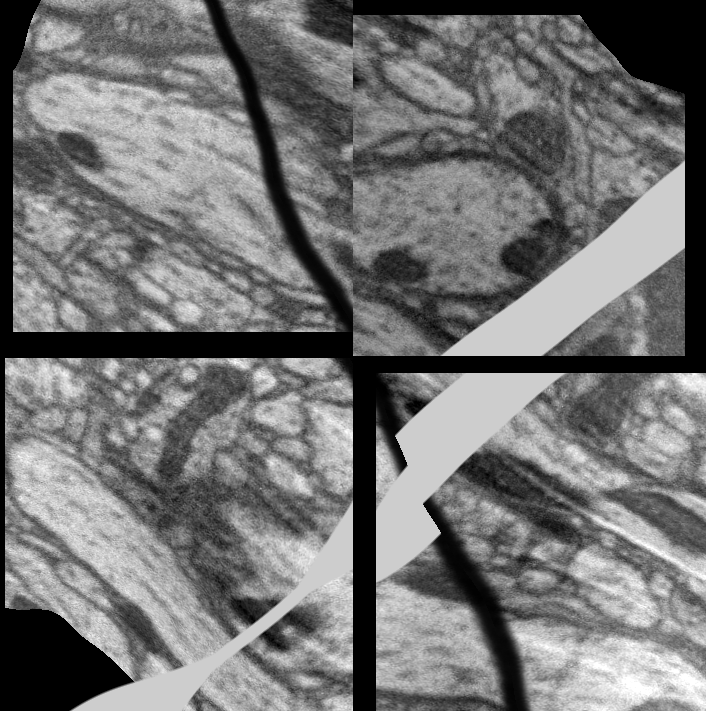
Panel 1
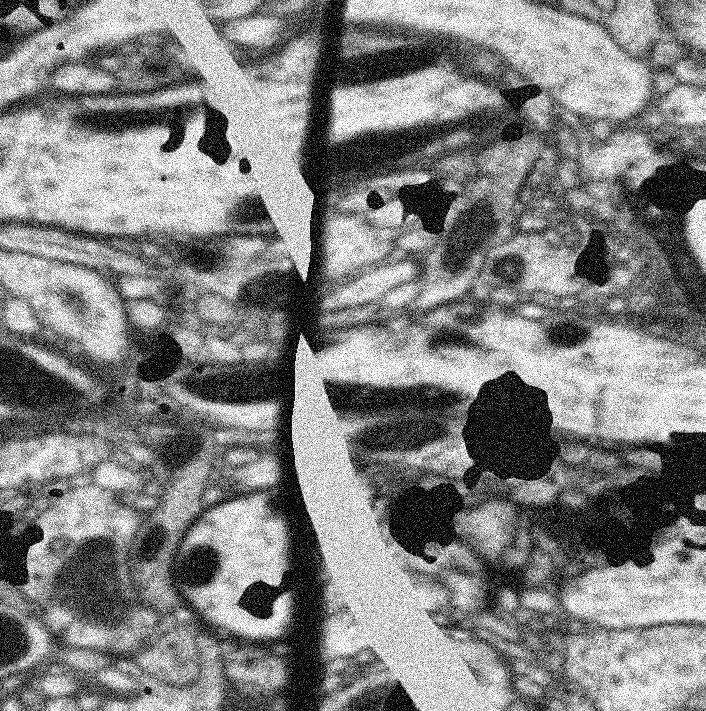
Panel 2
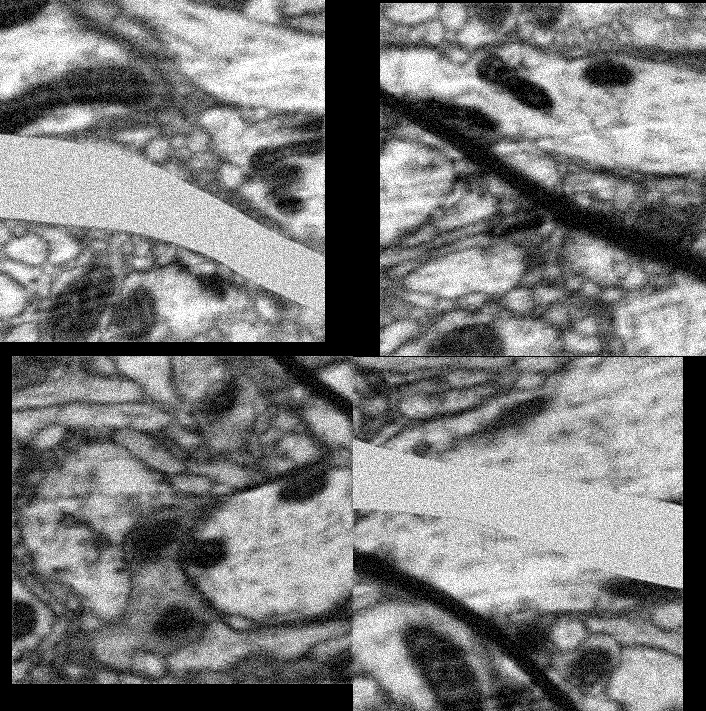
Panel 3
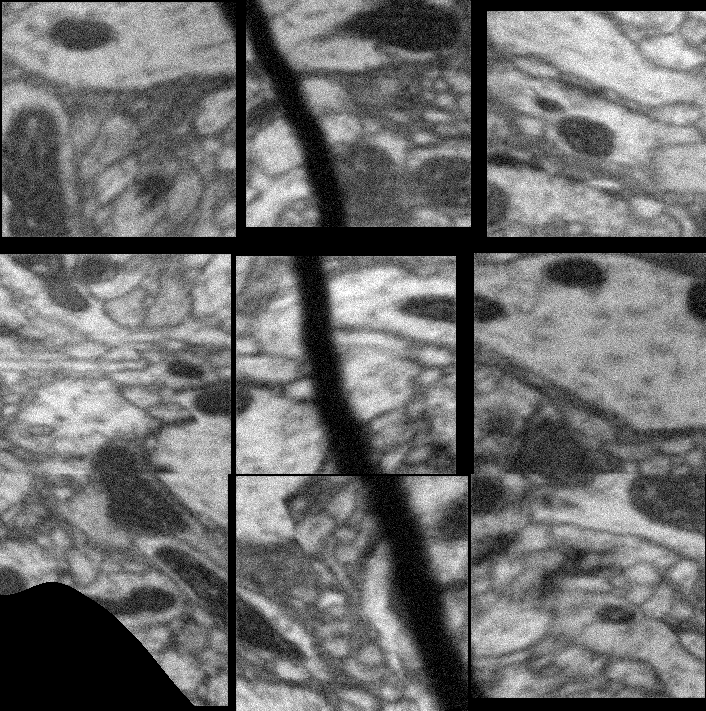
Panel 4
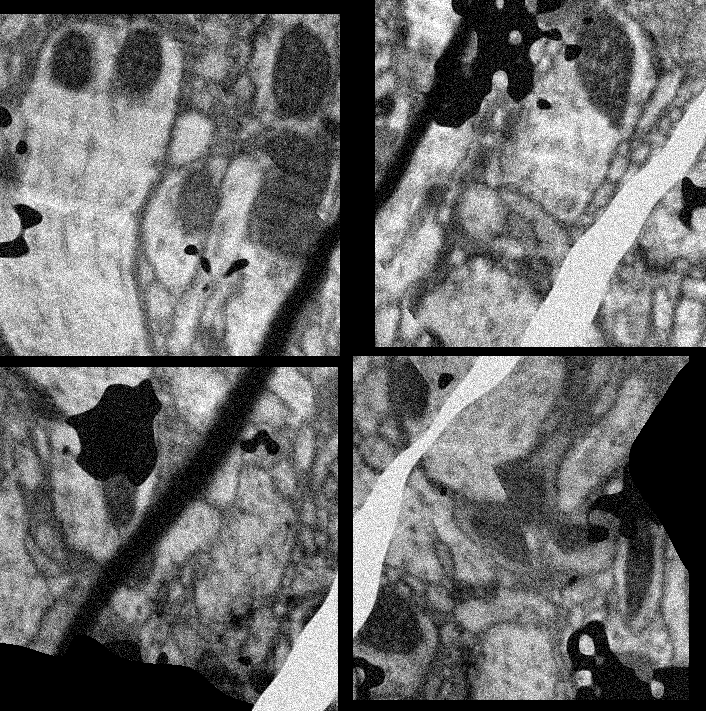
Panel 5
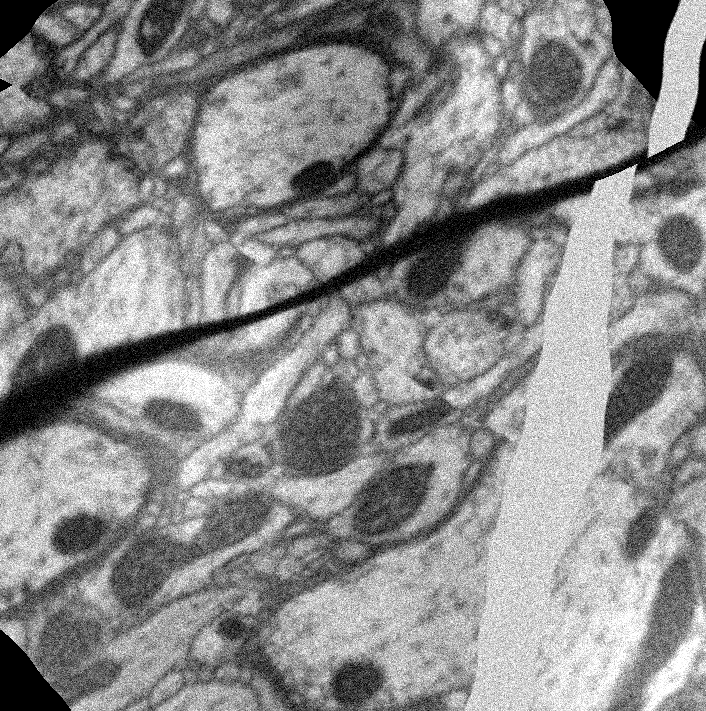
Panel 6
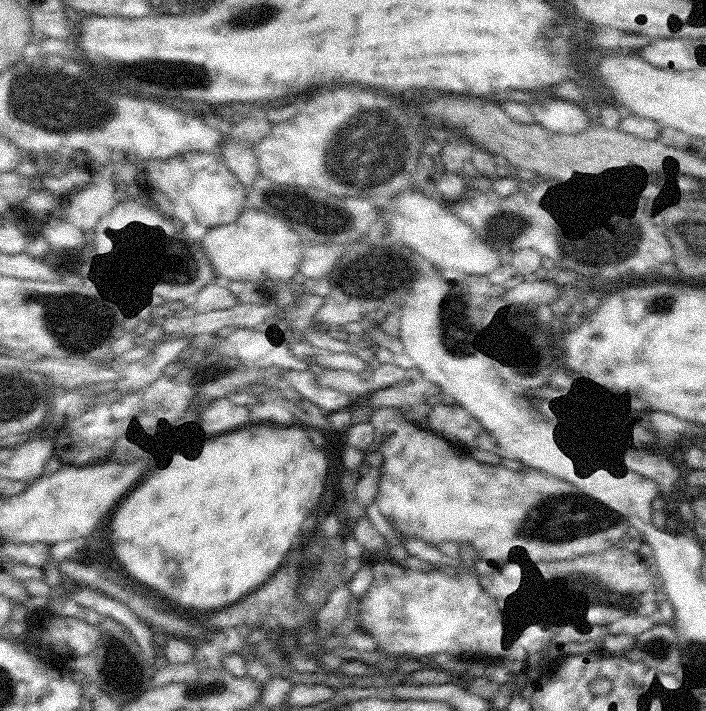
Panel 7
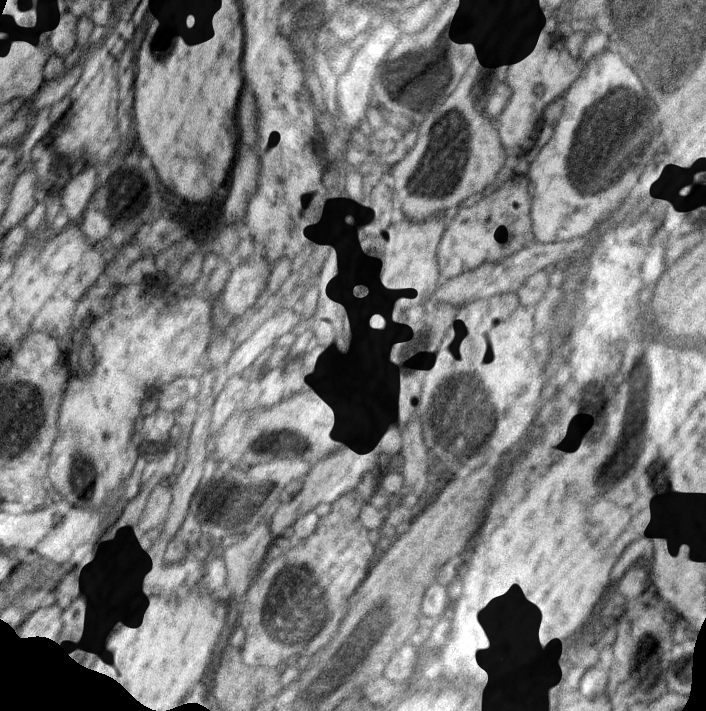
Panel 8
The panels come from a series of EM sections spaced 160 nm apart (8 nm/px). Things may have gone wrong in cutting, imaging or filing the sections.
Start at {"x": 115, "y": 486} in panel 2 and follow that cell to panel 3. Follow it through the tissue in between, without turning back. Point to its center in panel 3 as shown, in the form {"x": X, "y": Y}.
{"x": 141, "y": 445}

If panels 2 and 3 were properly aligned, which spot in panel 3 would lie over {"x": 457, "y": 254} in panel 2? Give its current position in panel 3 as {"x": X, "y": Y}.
{"x": 84, "y": 302}

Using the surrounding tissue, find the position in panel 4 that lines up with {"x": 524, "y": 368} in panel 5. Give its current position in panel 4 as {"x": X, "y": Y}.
{"x": 267, "y": 520}

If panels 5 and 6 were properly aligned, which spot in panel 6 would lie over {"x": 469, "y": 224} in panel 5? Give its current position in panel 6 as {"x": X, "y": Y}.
{"x": 228, "y": 258}

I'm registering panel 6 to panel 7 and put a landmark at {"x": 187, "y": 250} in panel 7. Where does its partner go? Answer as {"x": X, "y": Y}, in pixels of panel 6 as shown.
{"x": 422, "y": 294}

